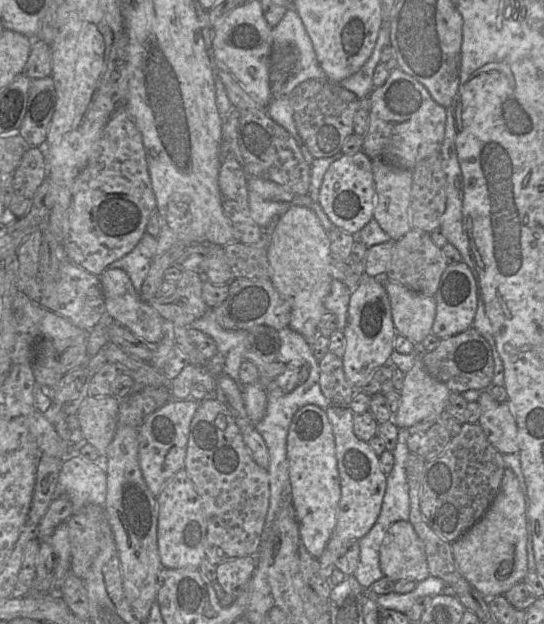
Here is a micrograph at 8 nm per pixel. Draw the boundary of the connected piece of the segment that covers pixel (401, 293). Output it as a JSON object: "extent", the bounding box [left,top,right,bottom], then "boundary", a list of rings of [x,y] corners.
{"extent":[383,279,436,343],"boundary":[[[383,279],[397,333],[411,342],[422,343],[431,334],[436,314],[434,297],[415,292],[400,283]]]}

